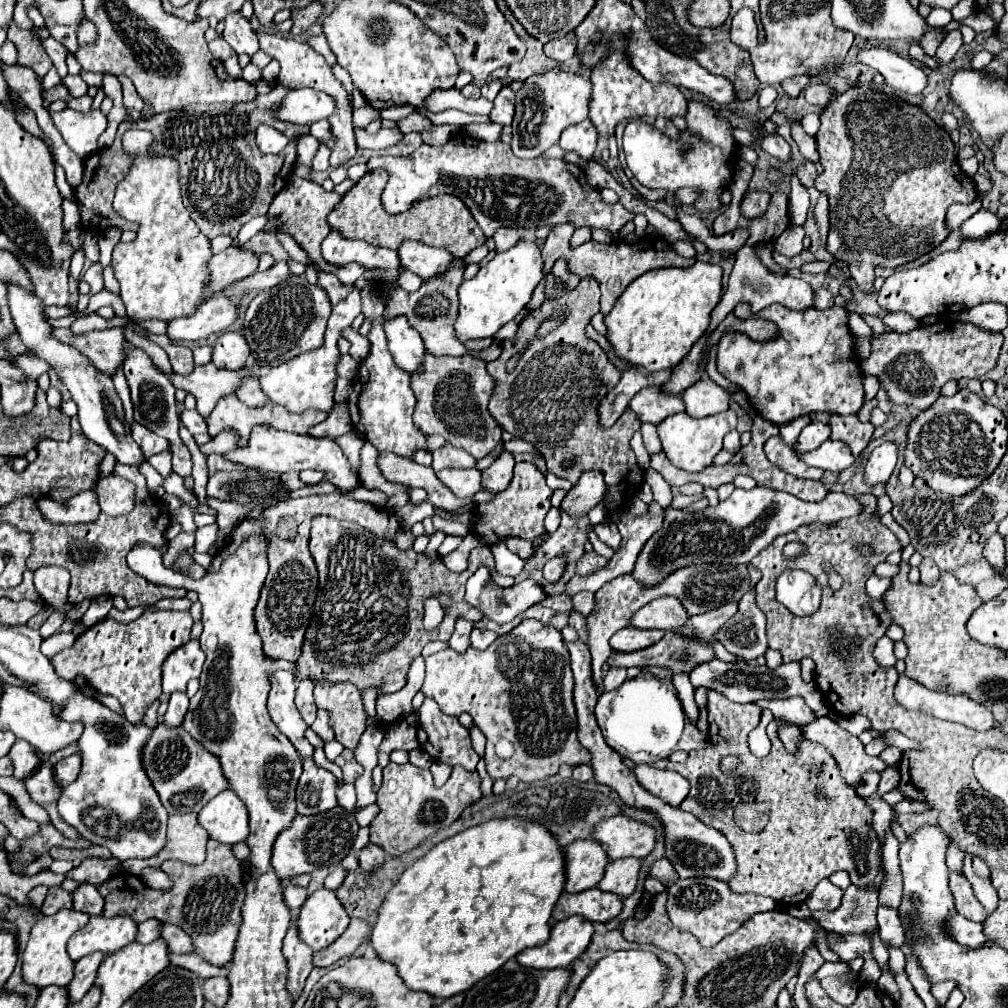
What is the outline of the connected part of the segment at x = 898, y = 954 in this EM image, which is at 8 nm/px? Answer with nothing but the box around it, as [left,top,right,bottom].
[889,949,905,973]

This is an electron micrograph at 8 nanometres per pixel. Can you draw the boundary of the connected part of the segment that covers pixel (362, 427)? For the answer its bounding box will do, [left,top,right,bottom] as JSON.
[349,321,425,457]

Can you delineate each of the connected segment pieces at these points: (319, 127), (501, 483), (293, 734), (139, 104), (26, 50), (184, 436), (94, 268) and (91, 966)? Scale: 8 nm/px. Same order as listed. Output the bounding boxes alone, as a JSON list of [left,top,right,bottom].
[[308,120,332,140],[481,451,515,493],[269,671,313,759],[119,75,145,111],[9,23,51,77],[179,424,209,505],[83,263,103,293],[67,951,105,1003]]

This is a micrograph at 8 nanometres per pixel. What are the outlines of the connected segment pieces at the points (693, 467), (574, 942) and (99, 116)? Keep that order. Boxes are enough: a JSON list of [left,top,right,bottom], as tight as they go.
[[659,409,737,473],[515,917,593,969],[51,109,107,157]]

